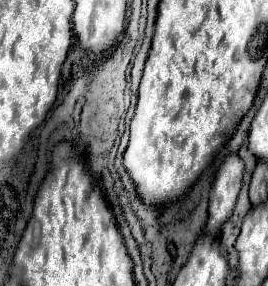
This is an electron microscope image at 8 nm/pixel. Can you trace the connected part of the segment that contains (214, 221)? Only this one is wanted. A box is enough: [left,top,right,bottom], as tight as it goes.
[205,154,245,236]

